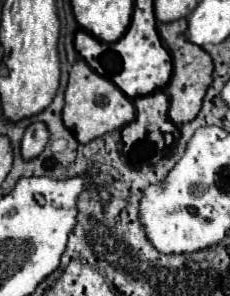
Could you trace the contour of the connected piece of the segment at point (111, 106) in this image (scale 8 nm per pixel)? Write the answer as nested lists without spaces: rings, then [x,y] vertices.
[[[77,60],[69,72],[69,84],[65,90],[65,108],[63,108],[63,122],[75,134],[81,144],[91,142],[97,136],[107,132],[119,130],[135,118],[133,100],[127,98],[111,80],[99,76],[89,68],[85,60]]]

